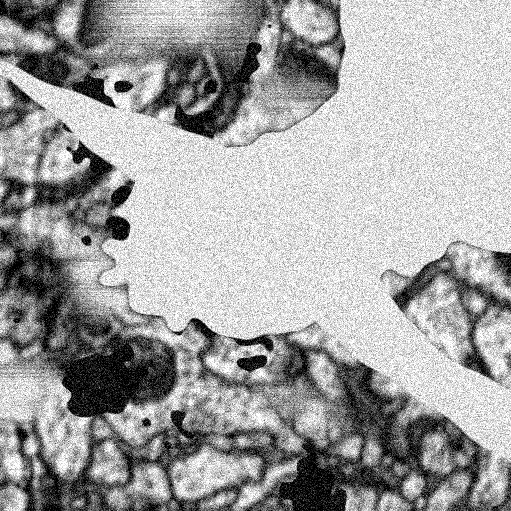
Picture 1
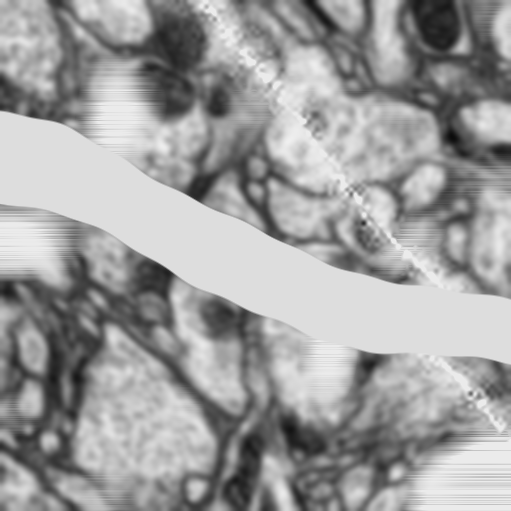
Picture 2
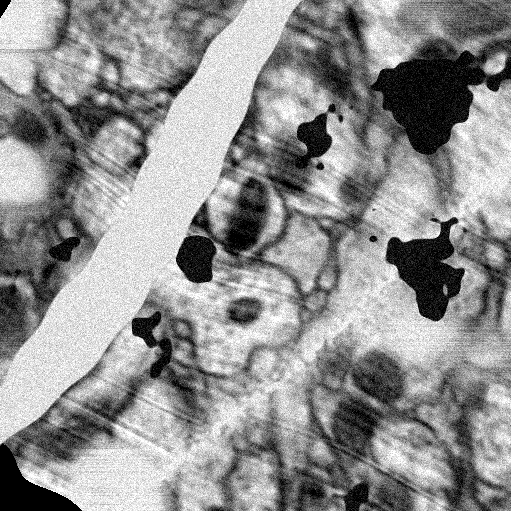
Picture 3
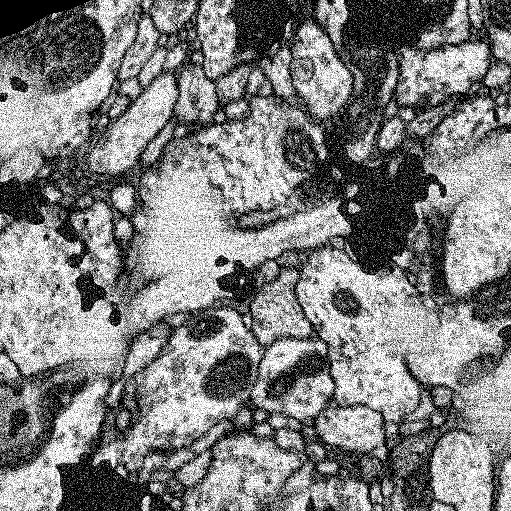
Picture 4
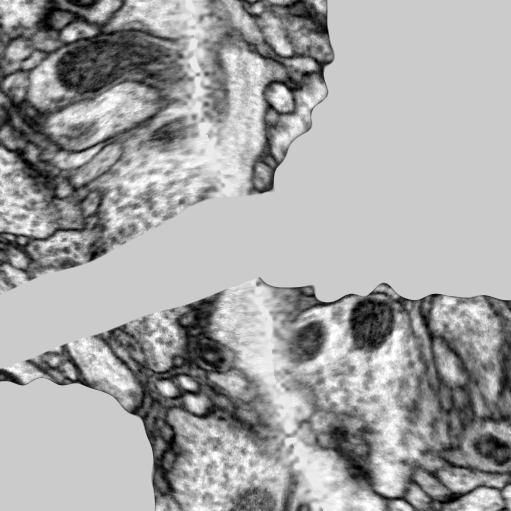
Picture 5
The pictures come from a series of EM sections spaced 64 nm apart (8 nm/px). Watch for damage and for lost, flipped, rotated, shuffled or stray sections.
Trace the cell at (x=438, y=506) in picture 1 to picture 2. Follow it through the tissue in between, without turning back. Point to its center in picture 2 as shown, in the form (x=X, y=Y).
(x=72, y=487)

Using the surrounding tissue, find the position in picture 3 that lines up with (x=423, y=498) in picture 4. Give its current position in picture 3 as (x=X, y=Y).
(x=18, y=129)

